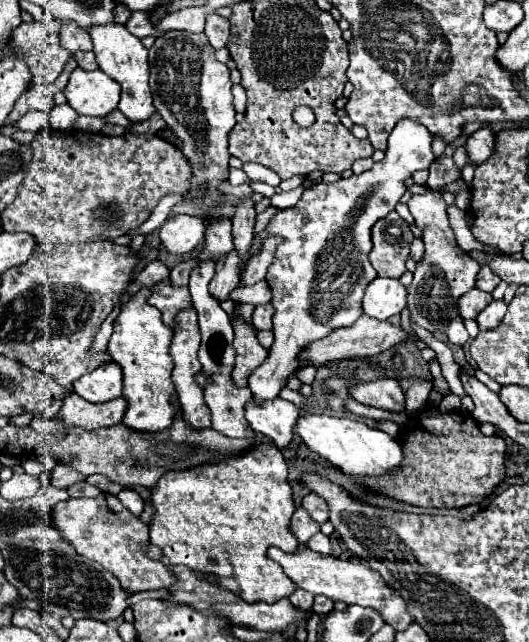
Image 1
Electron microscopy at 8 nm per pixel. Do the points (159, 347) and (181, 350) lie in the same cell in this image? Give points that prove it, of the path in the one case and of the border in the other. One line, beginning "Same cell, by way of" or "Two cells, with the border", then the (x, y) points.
Two cells, with the border (173, 330), (170, 353), (172, 359), (174, 360), (174, 368), (172, 371), (171, 378), (174, 382), (177, 391), (176, 401)

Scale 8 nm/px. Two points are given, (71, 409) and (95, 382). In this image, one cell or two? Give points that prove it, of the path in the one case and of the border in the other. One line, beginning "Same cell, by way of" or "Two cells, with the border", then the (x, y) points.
Two cells, with the border (73, 392), (83, 397), (83, 400), (90, 401), (91, 404), (107, 403), (121, 397)

